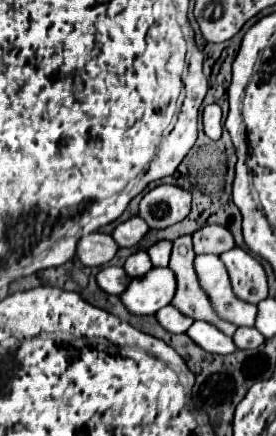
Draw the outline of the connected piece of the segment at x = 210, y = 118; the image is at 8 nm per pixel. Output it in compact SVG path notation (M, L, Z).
M207 105L203 111L203 131L211 139L219 139L223 133L223 113L219 105Z

